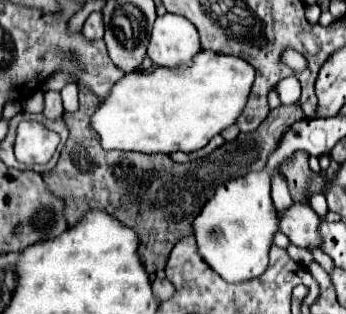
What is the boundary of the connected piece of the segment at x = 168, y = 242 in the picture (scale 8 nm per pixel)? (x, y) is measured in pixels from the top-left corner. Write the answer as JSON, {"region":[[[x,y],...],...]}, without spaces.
{"region":[[[79,87],[79,111],[65,113],[63,119],[69,127],[69,139],[61,151],[57,165],[45,175],[45,183],[53,195],[65,201],[65,217],[73,227],[91,209],[109,213],[113,219],[133,229],[139,237],[139,257],[149,273],[155,273],[167,265],[167,255],[175,243],[187,235],[193,235],[191,223],[201,207],[211,199],[217,185],[243,177],[249,171],[261,171],[267,157],[279,145],[285,129],[303,119],[303,109],[299,103],[281,105],[271,109],[267,119],[253,133],[239,133],[239,137],[223,147],[215,149],[211,155],[189,161],[175,163],[169,155],[139,155],[135,151],[103,151],[99,137],[91,131],[91,115],[99,109],[99,97],[87,89]]]}

